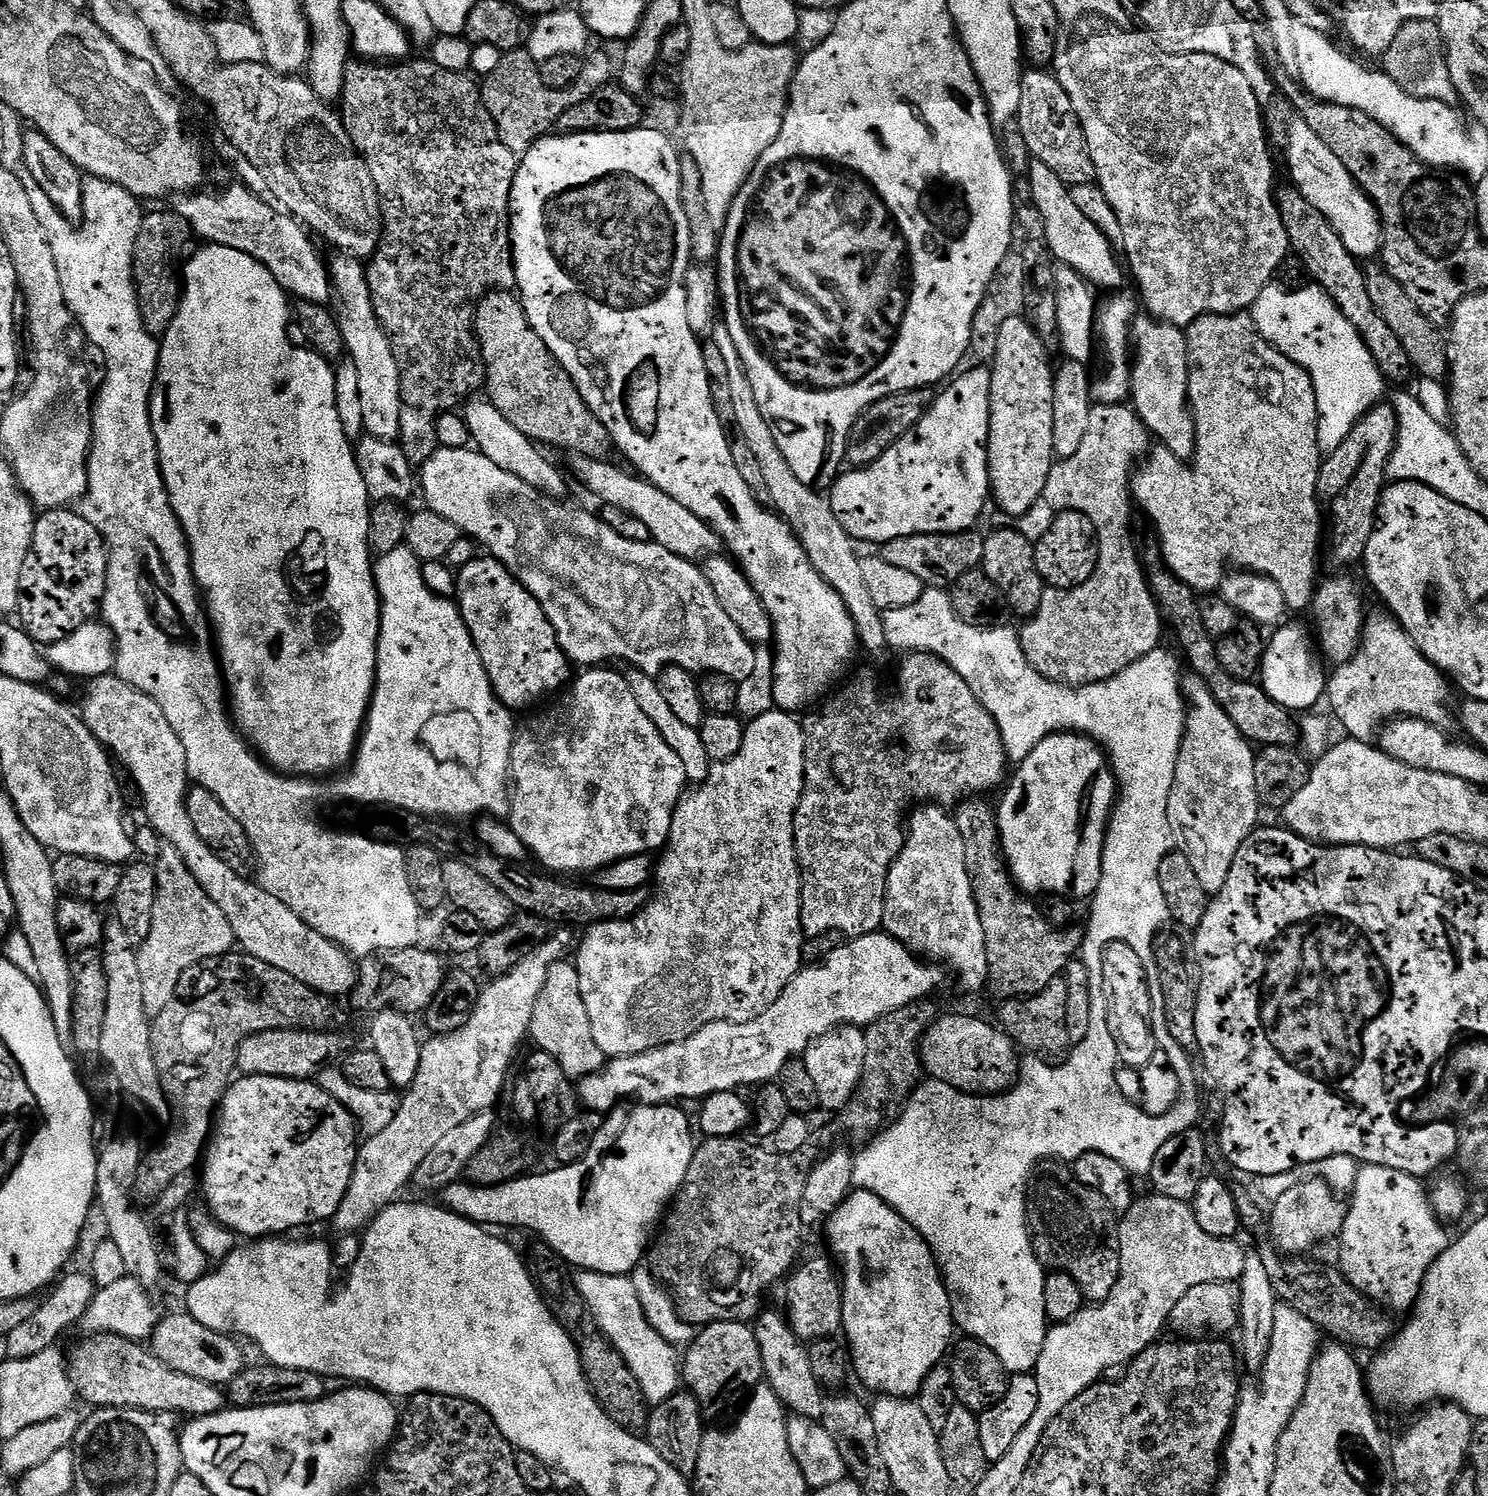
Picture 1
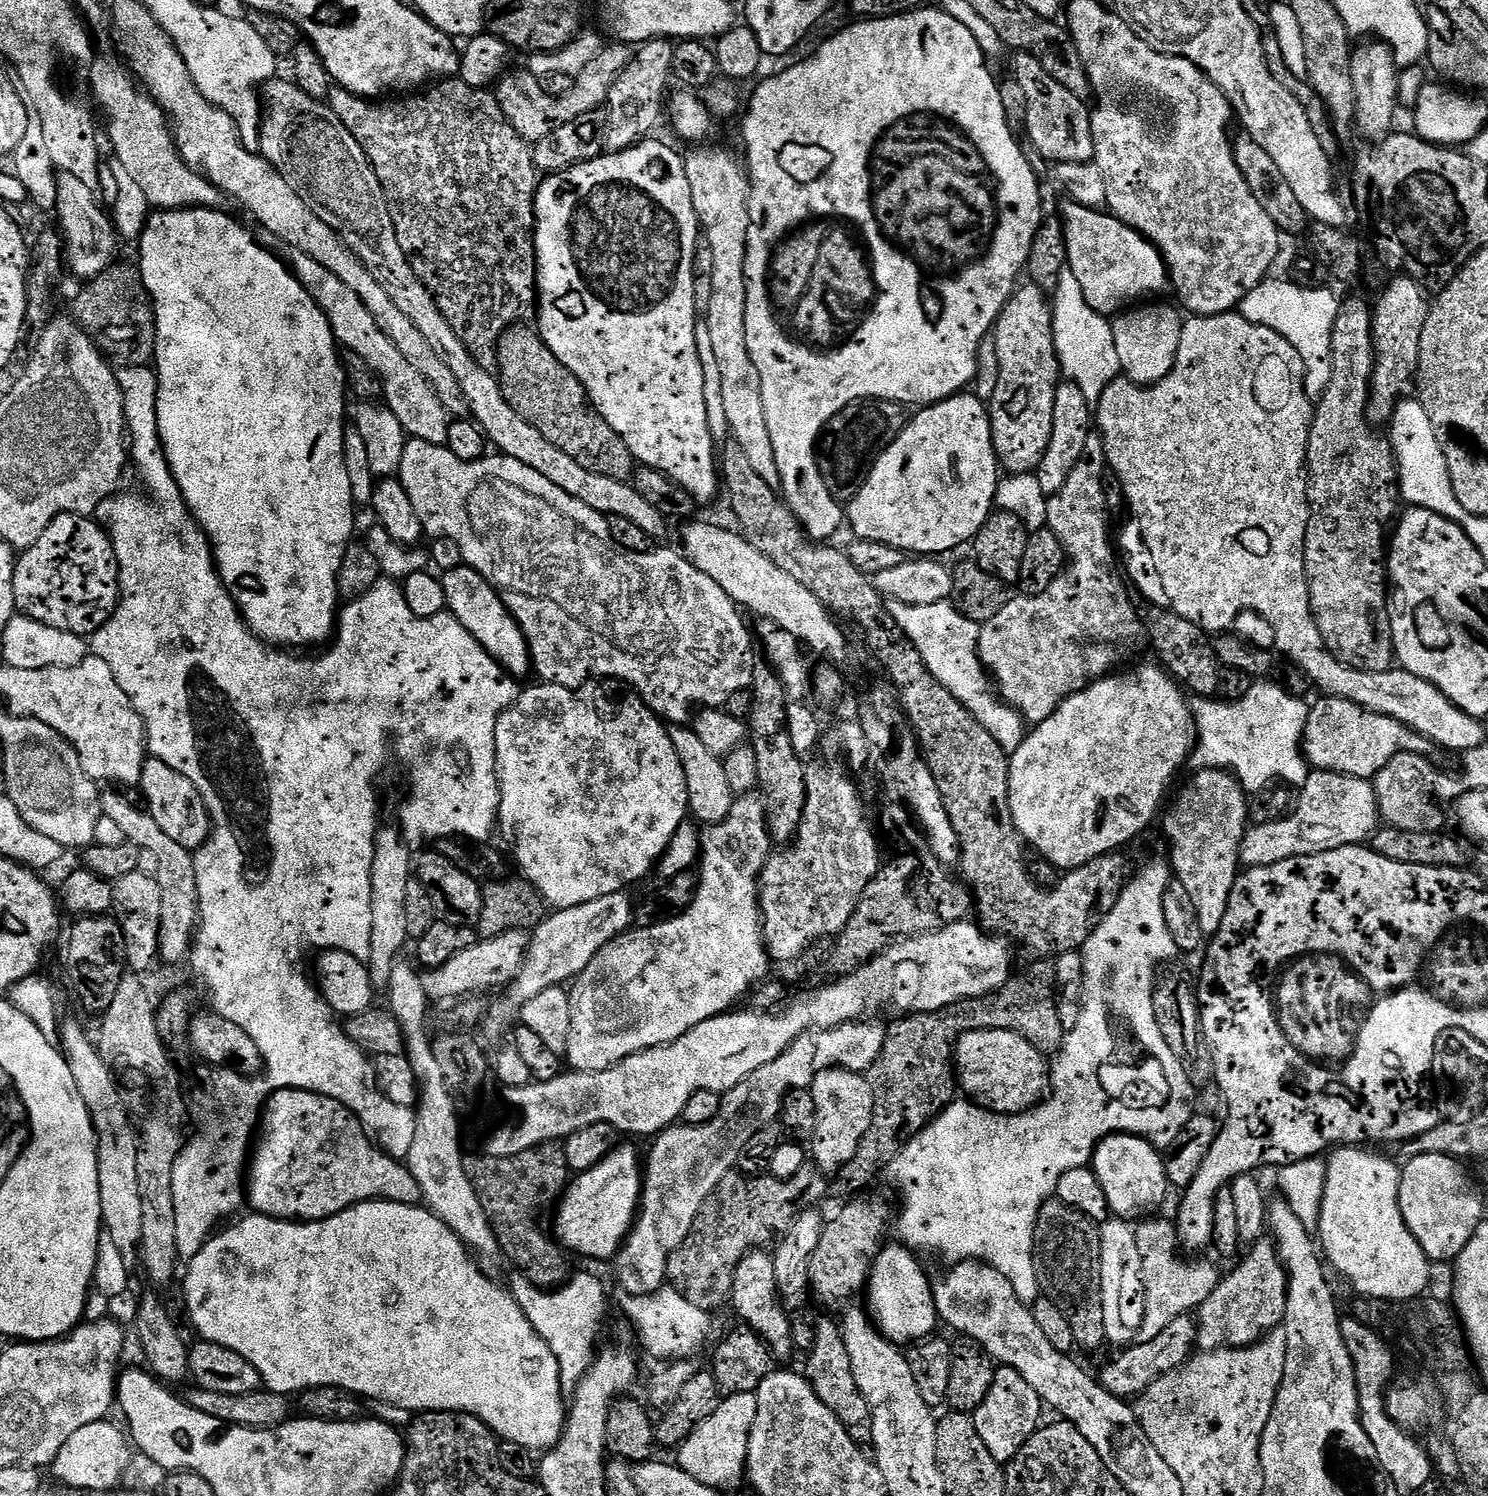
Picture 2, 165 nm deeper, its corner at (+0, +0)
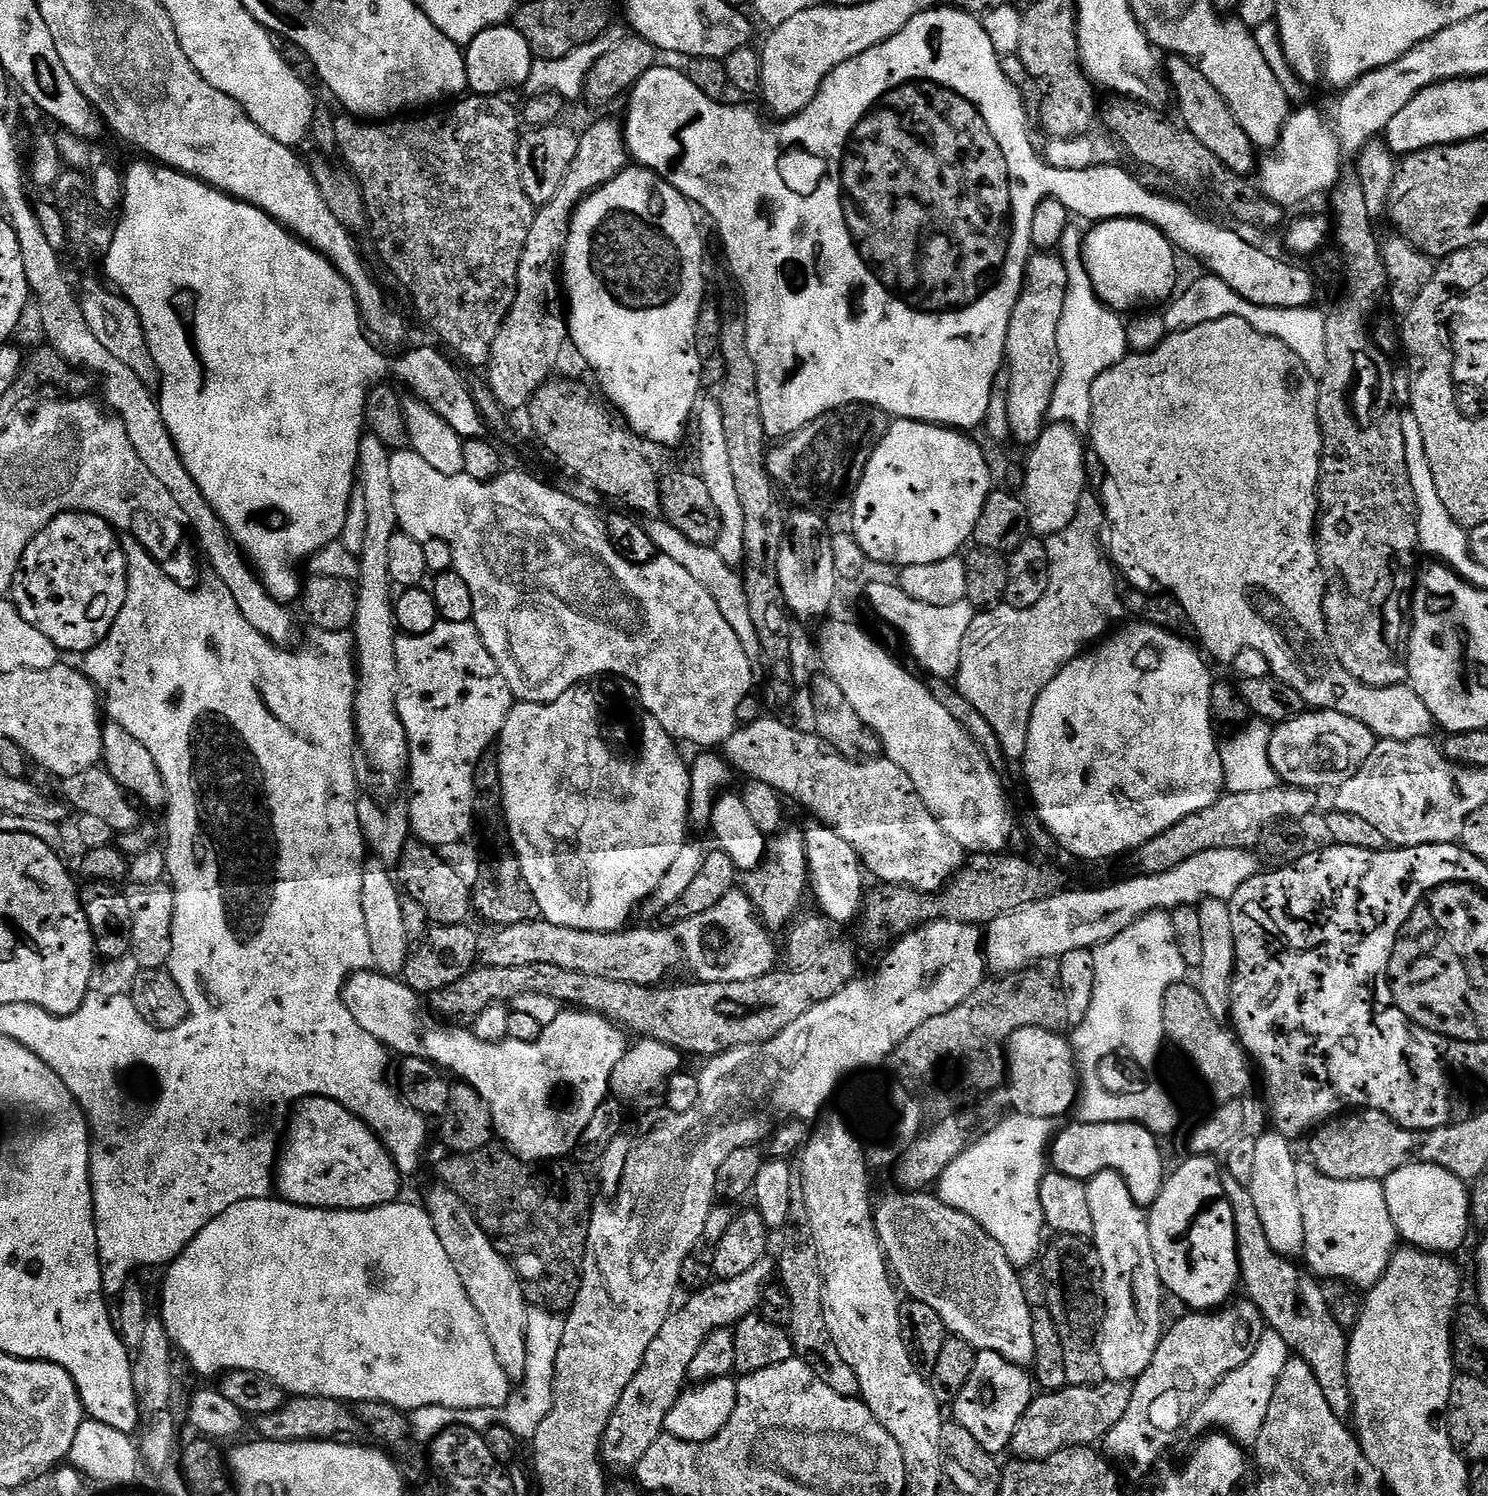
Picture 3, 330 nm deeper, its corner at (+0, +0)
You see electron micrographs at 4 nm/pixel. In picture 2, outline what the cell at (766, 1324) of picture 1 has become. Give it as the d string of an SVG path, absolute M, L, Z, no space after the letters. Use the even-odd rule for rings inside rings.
M749 1250L740 1257L732 1275L731 1307L736 1307L736 1312L741 1316L743 1323L753 1328L766 1342L772 1352L773 1361L788 1360L794 1355L791 1338L791 1322L789 1313L782 1303L774 1278L773 1253L768 1250ZM784 1311L786 1311L784 1313Z

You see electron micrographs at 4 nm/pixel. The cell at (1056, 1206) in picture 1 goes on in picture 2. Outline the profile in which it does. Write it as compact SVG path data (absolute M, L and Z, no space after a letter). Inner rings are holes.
M1049 1198L1038 1210L1034 1226L1034 1262L1041 1293L1055 1300L1074 1330L1074 1345L1092 1352L1105 1347L1104 1311L1099 1298L1093 1298L1100 1278L1100 1230L1078 1210Z

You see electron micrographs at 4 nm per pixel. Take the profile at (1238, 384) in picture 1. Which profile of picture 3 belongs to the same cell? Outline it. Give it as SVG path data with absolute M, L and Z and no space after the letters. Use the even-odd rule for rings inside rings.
M1237 316L1207 320L1206 322L1202 322L1202 326L1194 326L1190 330L1169 332L1168 335L1164 337L1161 344L1154 350L1150 350L1149 352L1132 352L1125 356L1123 360L1118 361L1110 370L1098 374L1098 378L1090 390L1090 406L1092 407L1092 426L1090 429L1092 444L1090 440L1090 448L1091 451L1092 448L1096 451L1096 456L1100 459L1100 464L1104 467L1104 472L1108 475L1108 480L1112 483L1112 488L1116 491L1117 498L1120 499L1120 512L1124 515L1124 536L1128 539L1128 548L1132 551L1132 556L1136 559L1137 566L1140 567L1150 579L1157 580L1157 582L1164 587L1161 589L1163 589L1167 595L1173 596L1182 606L1182 610L1186 610L1191 631L1193 633L1196 631L1197 634L1200 635L1200 640L1204 643L1205 648L1203 648L1203 651L1207 653L1209 657L1212 655L1216 660L1231 662L1242 650L1258 650L1258 654L1262 654L1262 658L1266 658L1269 673L1275 676L1277 680L1286 682L1286 686L1294 686L1294 690L1298 690L1298 694L1302 694L1305 705L1307 705L1309 709L1346 714L1346 718L1354 718L1358 722L1362 722L1362 726L1369 728L1380 740L1406 742L1407 740L1413 740L1419 736L1428 738L1433 735L1432 728L1434 729L1434 721L1430 710L1426 710L1426 702L1422 702L1422 698L1418 698L1418 694L1412 687L1407 683L1395 684L1393 688L1371 688L1370 686L1366 686L1362 682L1355 680L1342 666L1342 662L1338 662L1338 658L1332 652L1332 643L1328 637L1328 627L1324 621L1324 589L1326 587L1326 581L1324 579L1324 571L1320 565L1320 555L1316 549L1316 526L1318 523L1316 487L1320 481L1320 453L1324 447L1324 443L1320 437L1320 419L1318 418L1319 397L1320 385L1317 377L1312 376L1310 370L1306 370L1306 366L1302 366L1302 358L1298 358L1298 354L1294 354L1294 350L1290 350L1290 346L1278 342L1278 338L1270 338L1266 334L1254 330L1254 326L1250 326L1250 322L1246 322Z

